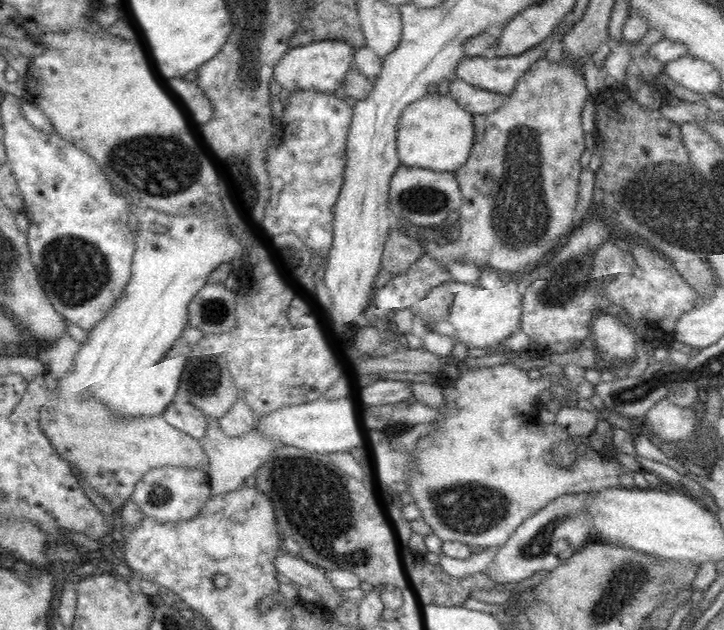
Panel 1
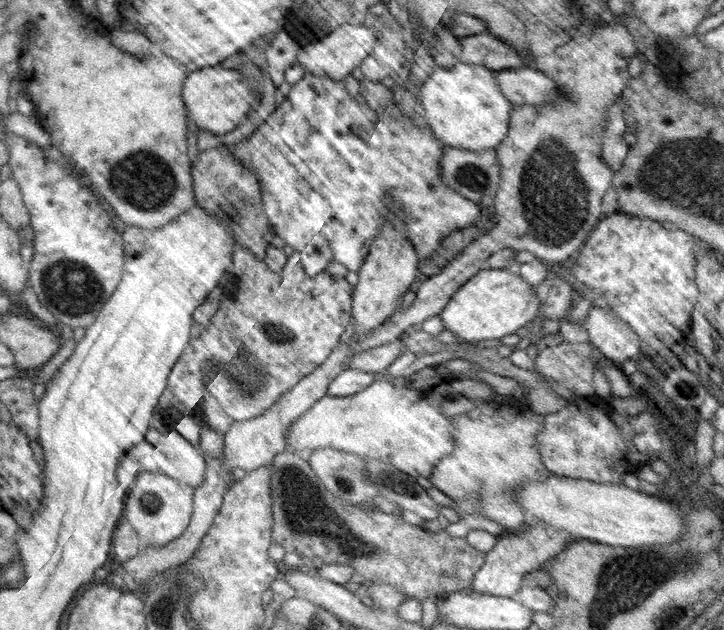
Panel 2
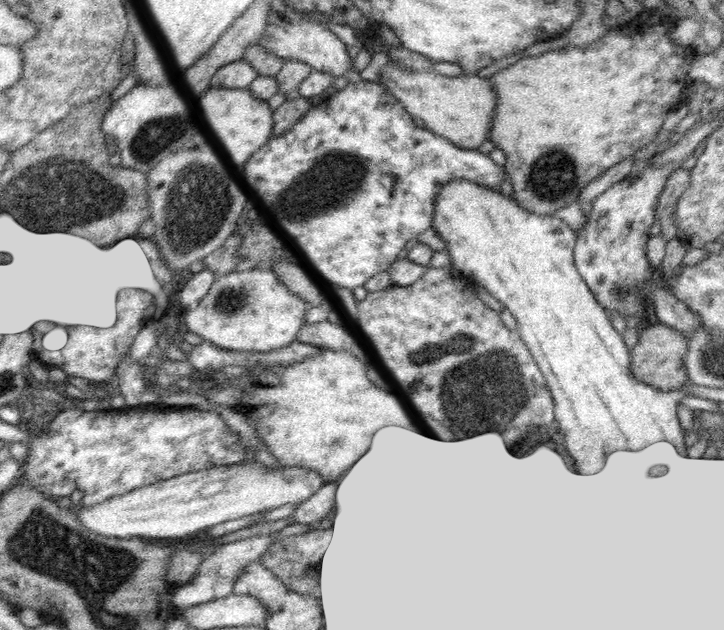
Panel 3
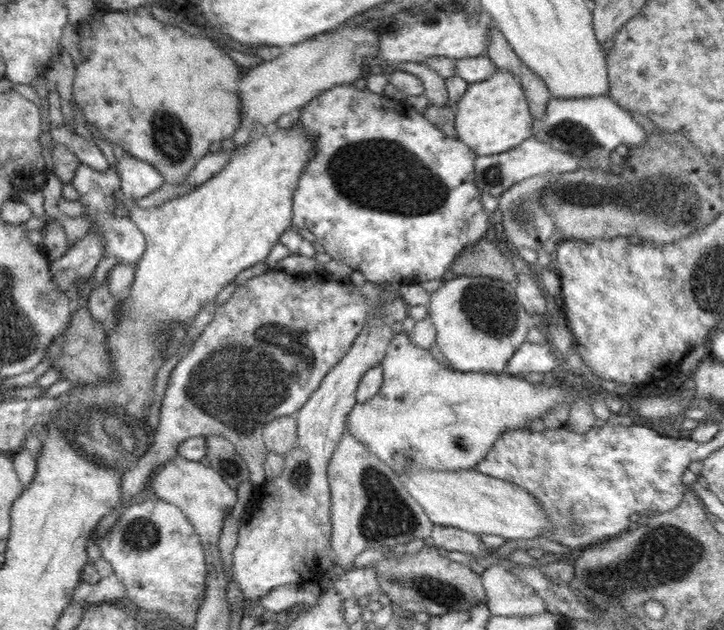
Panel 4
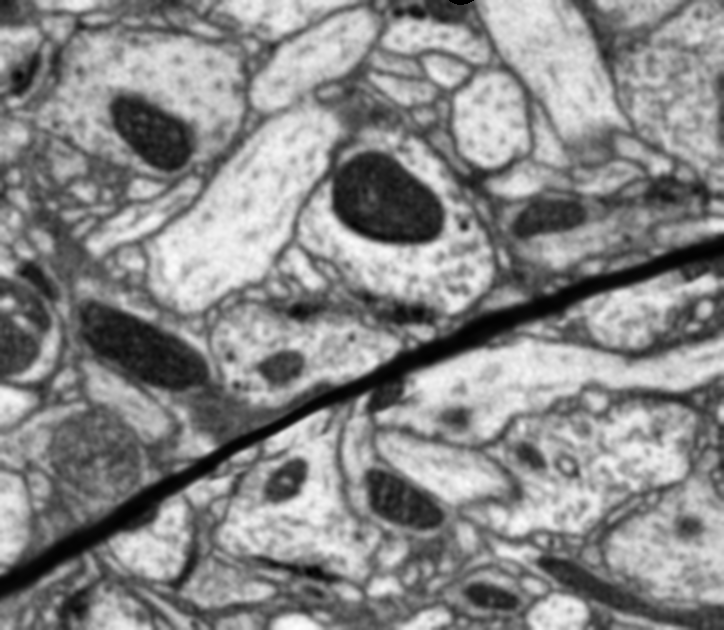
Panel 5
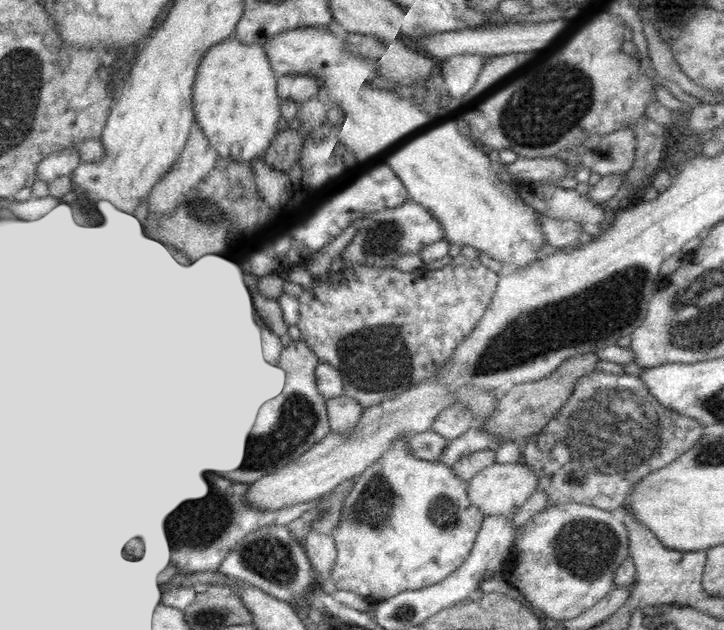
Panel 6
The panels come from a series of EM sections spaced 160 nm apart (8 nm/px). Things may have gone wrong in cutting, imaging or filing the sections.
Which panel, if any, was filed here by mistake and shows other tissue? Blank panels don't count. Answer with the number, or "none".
none

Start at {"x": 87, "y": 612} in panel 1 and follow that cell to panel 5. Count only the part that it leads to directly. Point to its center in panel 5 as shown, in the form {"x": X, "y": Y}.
{"x": 110, "y": 629}

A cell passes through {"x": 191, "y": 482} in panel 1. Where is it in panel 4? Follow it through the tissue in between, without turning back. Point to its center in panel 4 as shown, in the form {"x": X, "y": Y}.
{"x": 153, "y": 548}

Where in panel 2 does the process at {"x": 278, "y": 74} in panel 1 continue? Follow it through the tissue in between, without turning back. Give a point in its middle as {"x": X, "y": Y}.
{"x": 347, "y": 46}

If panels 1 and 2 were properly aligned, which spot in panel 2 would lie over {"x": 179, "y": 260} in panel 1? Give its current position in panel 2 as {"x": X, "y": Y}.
{"x": 167, "y": 279}

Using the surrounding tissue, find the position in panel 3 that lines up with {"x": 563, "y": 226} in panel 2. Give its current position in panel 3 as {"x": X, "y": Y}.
{"x": 177, "y": 236}

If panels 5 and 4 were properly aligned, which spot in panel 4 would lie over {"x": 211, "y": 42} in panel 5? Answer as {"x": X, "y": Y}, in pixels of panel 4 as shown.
{"x": 224, "y": 38}

